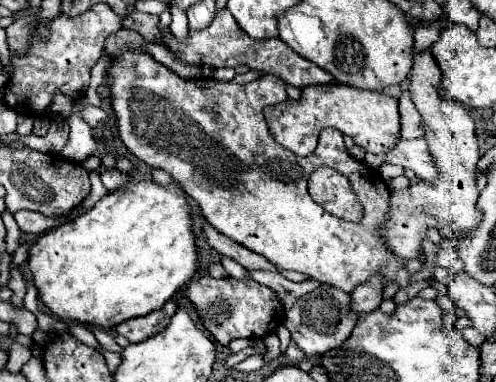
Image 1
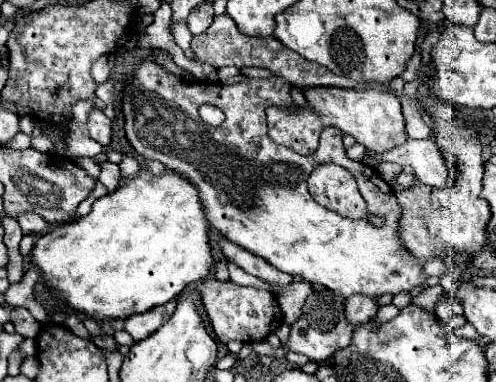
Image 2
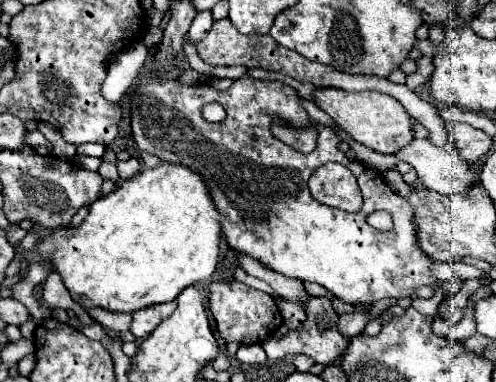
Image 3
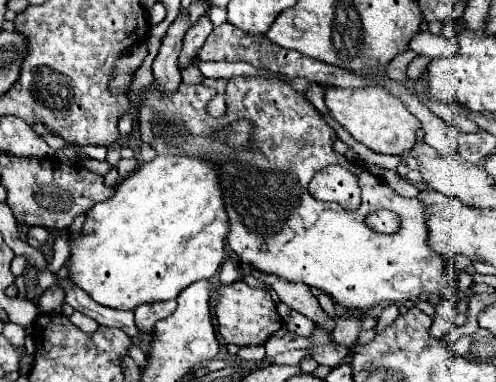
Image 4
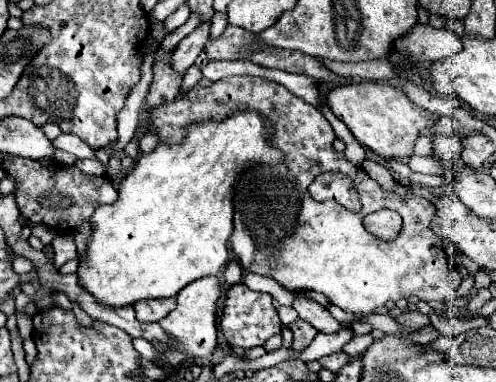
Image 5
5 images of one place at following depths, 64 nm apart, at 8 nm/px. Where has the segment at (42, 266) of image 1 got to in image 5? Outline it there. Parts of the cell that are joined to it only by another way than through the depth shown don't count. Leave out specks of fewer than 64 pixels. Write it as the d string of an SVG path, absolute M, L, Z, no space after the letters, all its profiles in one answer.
M234 112L218 122L192 122L184 128L180 144L160 142L150 154L142 154L134 170L120 182L118 200L112 206L96 208L92 216L88 258L78 266L78 278L84 288L98 302L118 308L144 298L176 296L192 280L220 274L228 262L228 240L234 228L232 196L242 178L240 174L264 164L284 164L284 152L270 138L272 126L260 112Z

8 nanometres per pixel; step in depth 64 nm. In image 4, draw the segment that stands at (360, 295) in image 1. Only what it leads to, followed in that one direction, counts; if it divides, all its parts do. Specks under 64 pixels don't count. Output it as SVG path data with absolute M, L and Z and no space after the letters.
M336 318L336 328L330 336L330 342L334 346L340 346L340 344L346 344L346 346L352 346L354 340L358 338L360 334L360 322L354 320L354 318Z

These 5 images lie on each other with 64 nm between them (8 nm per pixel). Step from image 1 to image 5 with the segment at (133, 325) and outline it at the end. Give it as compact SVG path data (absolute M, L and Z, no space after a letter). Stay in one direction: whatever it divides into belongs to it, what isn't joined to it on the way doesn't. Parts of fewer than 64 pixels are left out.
M152 298L134 304L136 318L140 322L158 322L174 308L176 308L176 298Z

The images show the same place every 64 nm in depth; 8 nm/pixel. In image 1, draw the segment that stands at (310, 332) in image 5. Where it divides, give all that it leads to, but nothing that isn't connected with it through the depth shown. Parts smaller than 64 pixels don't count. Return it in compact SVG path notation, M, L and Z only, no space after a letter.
M252 270L250 276L252 276L256 282L272 288L272 290L278 294L278 298L280 298L280 302L284 304L286 310L288 310L292 304L296 304L296 300L298 300L300 296L304 296L306 292L310 292L310 290L314 290L314 288L320 286L320 282L316 282L316 280L304 280L304 282L298 282L298 284L296 284L296 282L286 280L284 276L276 274L276 272L258 272L258 270Z

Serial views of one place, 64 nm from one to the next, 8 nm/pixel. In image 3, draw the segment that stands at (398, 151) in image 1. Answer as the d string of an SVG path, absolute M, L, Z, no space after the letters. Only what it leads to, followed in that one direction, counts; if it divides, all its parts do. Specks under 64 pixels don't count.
M412 140L406 148L396 152L398 160L408 162L416 172L422 184L430 190L436 190L440 194L468 194L476 184L480 184L480 172L466 160L458 156L458 150L454 148L438 148L430 140Z

